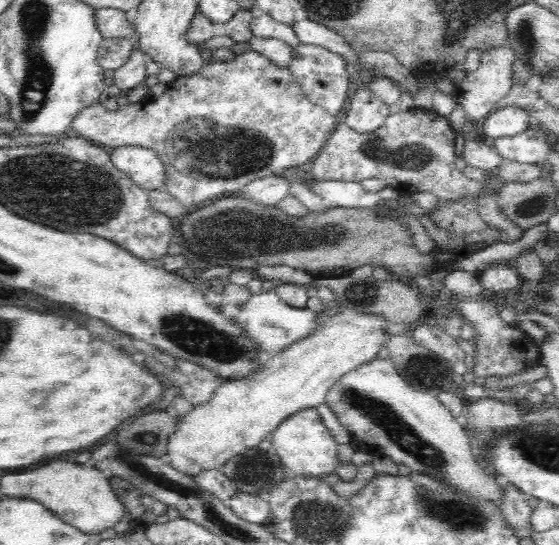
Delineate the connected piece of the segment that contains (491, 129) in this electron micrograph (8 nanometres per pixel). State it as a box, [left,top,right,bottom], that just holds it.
[483,105,530,142]

